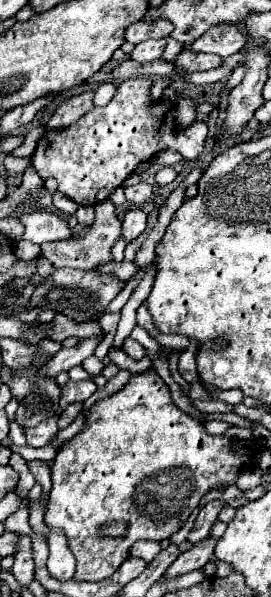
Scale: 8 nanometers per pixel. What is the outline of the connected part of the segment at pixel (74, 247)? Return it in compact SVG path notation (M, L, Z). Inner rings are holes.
M106 199L104 203L98 203L96 207L96 221L94 225L82 235L82 237L74 237L68 241L52 241L52 243L42 243L42 255L46 259L50 259L50 263L54 267L76 267L76 269L92 269L100 263L108 263L112 261L110 255L110 247L114 245L114 241L120 237L120 219L116 217L116 207L110 199Z

